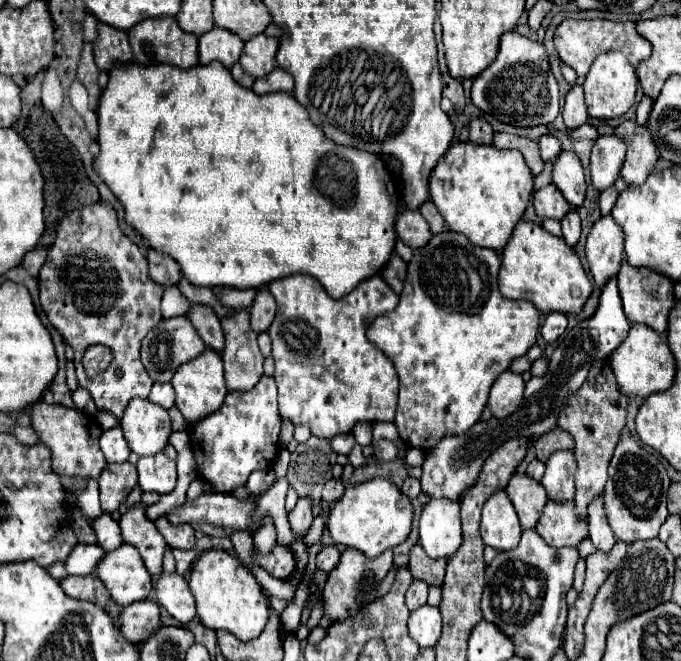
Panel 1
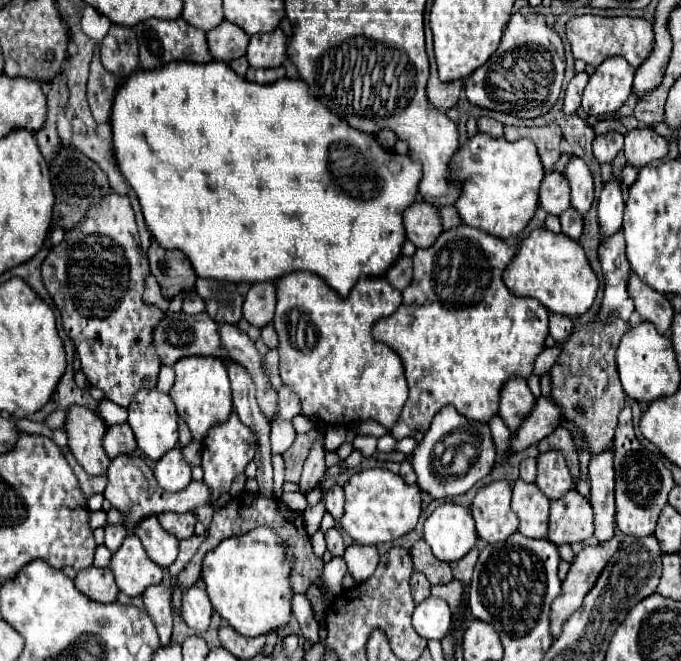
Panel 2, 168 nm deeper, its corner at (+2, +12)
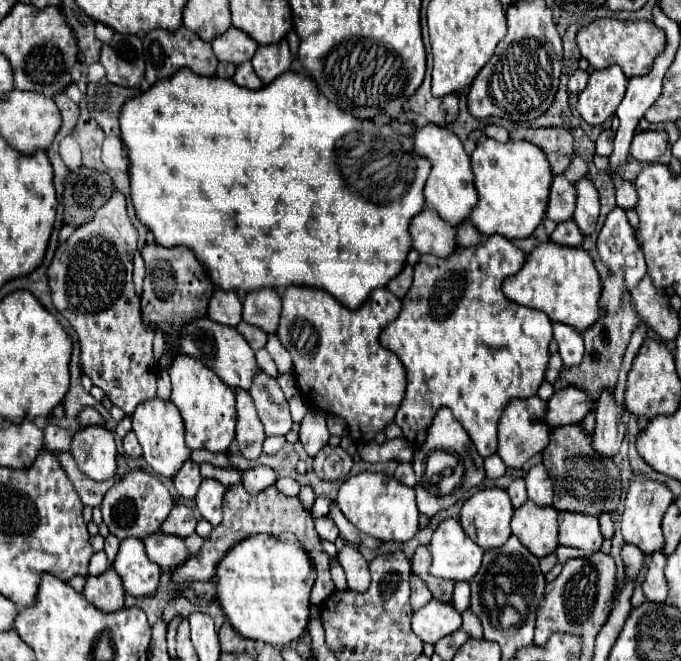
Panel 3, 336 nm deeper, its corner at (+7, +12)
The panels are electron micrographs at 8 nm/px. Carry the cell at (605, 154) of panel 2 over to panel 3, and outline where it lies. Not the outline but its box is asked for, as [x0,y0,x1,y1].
[595,130,615,156]

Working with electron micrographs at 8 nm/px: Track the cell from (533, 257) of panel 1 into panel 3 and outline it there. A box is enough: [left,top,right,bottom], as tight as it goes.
[503,242,603,332]

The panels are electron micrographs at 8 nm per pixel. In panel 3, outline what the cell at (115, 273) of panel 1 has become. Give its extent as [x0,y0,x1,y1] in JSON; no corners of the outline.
[49,192,157,416]

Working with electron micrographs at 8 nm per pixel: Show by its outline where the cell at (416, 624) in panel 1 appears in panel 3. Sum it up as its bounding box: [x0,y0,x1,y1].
[413,600,461,644]

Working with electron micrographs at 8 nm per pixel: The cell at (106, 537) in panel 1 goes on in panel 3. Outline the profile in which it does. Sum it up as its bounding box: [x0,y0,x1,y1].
[105,534,119,564]

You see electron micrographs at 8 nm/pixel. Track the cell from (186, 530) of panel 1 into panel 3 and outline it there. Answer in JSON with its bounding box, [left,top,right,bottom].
[161,504,197,538]

